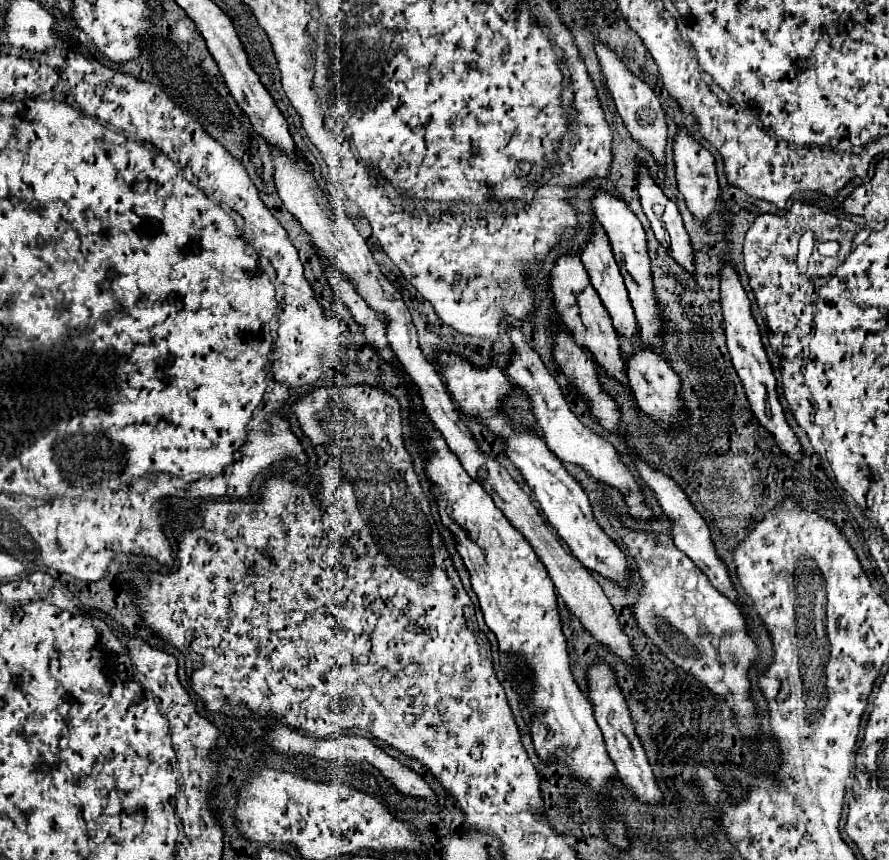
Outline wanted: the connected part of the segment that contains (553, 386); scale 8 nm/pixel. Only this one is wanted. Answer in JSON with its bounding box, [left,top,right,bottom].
[506,326,654,520]

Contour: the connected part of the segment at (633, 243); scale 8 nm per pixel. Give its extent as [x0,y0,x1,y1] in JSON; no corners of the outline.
[590,188,662,348]

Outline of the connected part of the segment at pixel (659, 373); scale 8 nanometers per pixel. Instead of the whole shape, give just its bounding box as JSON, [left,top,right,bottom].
[628,348,680,426]

